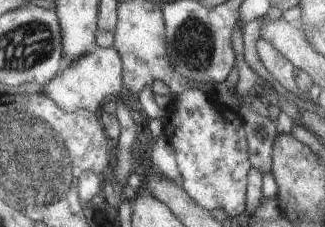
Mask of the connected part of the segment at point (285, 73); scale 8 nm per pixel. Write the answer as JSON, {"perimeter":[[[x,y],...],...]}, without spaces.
{"perimeter":[[[260,38],[257,41],[257,52],[268,73],[290,93],[298,96],[296,82],[294,81],[295,65],[286,59],[267,39]]]}

